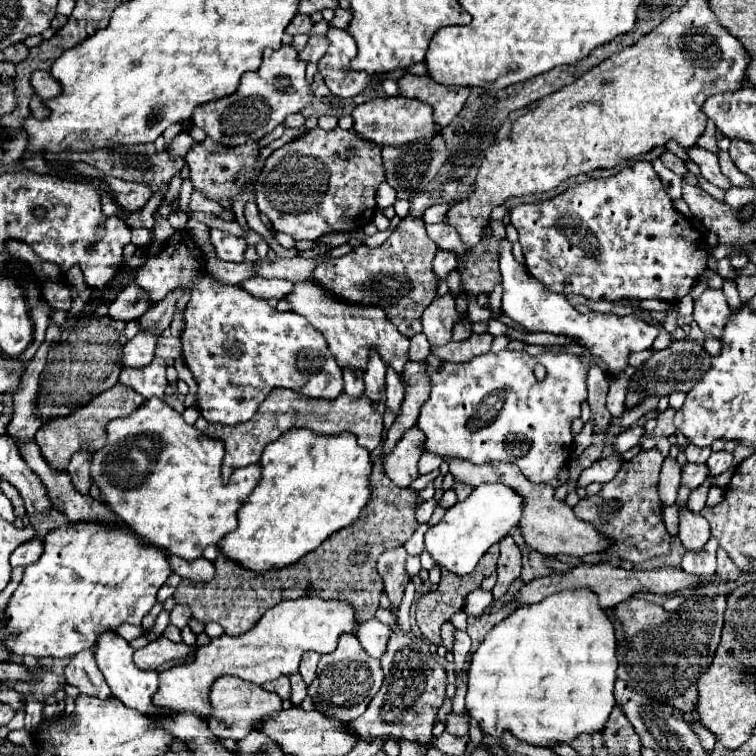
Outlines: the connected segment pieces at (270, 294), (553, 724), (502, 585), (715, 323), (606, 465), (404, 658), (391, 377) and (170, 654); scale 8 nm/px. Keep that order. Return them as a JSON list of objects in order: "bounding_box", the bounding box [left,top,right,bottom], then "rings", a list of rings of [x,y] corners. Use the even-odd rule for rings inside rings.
[{"bounding_box":[241,276,293,300],"rings":[[[263,276],[247,280],[241,286],[261,300],[283,300],[285,294],[289,294],[289,290],[293,290],[293,282],[289,282],[289,280],[263,278]]]},{"bounding_box":[467,590,615,748],"rings":[[[591,590],[559,592],[537,604],[517,608],[485,636],[467,672],[467,714],[479,724],[483,734],[493,738],[509,732],[517,742],[543,748],[571,744],[579,734],[603,730],[615,706],[615,670],[615,628],[599,608],[597,596]]]},{"bounding_box":[493,536,521,598],"rings":[[[505,536],[501,542],[501,556],[499,556],[499,562],[497,562],[497,572],[499,572],[499,578],[497,578],[497,584],[493,588],[493,596],[495,598],[501,598],[509,584],[513,580],[519,578],[521,574],[521,552],[517,548],[517,544],[513,542],[511,536]]]},{"bounding_box":[695,288,731,340],"rings":[[[707,288],[697,300],[695,300],[695,322],[703,330],[705,338],[717,338],[721,340],[721,328],[725,328],[725,322],[729,320],[731,308],[725,300],[723,290]]]},{"bounding_box":[577,454,623,488],"rings":[[[617,454],[595,462],[591,468],[585,468],[585,470],[581,472],[581,476],[579,476],[579,480],[577,480],[577,488],[587,488],[587,486],[593,484],[593,482],[605,484],[605,482],[613,480],[613,476],[615,476],[617,470],[621,468],[621,464],[623,464],[623,462],[621,462],[621,458],[619,458]]]},{"bounding_box":[345,628,447,744],"rings":[[[399,628],[393,630],[389,646],[385,656],[381,658],[381,666],[385,672],[385,680],[381,690],[375,694],[367,710],[361,714],[361,718],[349,722],[345,730],[355,734],[359,740],[393,740],[393,742],[415,742],[415,744],[427,744],[431,740],[431,730],[435,726],[437,710],[443,706],[445,700],[445,686],[447,686],[447,674],[441,668],[441,664],[435,662],[435,658],[429,652],[429,646],[417,638],[415,634],[403,634]],[[379,724],[401,724],[401,728],[375,728]]]},{"bounding_box":[385,366,403,414],"rings":[[[387,366],[387,392],[385,392],[385,406],[393,412],[399,414],[401,412],[401,402],[403,402],[403,384],[399,380],[399,376]]]},{"bounding_box":[135,636,195,670],"rings":[[[165,636],[149,642],[145,648],[135,650],[135,664],[141,670],[157,670],[159,666],[163,666],[169,660],[185,660],[187,656],[195,654],[195,648],[189,648],[187,644],[175,644],[171,640],[167,640]]]}]

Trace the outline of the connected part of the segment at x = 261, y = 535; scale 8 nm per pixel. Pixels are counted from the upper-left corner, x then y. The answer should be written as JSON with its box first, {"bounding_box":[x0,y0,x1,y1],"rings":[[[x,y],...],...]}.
{"bounding_box":[217,428,371,574],"rings":[[[293,428],[263,450],[259,464],[261,480],[237,512],[237,530],[217,542],[223,556],[255,574],[295,564],[333,532],[351,526],[371,498],[369,452],[349,432],[325,438]]]}

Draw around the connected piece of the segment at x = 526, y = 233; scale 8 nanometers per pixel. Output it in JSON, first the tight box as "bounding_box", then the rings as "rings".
{"bounding_box":[511,160,709,302],"rings":[[[639,160],[633,162],[629,166],[625,166],[617,176],[613,178],[601,178],[601,180],[587,180],[583,184],[571,186],[567,192],[547,200],[547,202],[539,202],[539,204],[521,204],[517,208],[511,210],[511,224],[517,228],[519,232],[519,244],[523,246],[523,256],[525,256],[525,264],[529,274],[533,274],[533,278],[537,278],[545,288],[559,292],[559,294],[581,294],[589,300],[609,300],[609,302],[619,302],[619,300],[645,300],[645,298],[657,298],[657,300],[665,300],[665,302],[679,302],[683,296],[689,294],[689,290],[693,288],[693,284],[699,280],[699,276],[703,274],[703,270],[707,268],[707,258],[709,258],[709,246],[705,242],[705,238],[701,236],[701,232],[681,214],[673,208],[671,198],[667,196],[667,192],[661,186],[659,176],[655,174],[651,162]]]}

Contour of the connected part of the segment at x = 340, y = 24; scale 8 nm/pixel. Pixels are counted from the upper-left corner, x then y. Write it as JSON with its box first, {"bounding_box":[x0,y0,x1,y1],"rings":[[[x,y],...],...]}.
{"bounding_box":[329,8,351,30],"rings":[[[337,8],[335,10],[335,18],[329,22],[331,28],[339,28],[339,30],[345,30],[347,24],[349,24],[351,16],[349,16],[349,10],[343,10],[343,8]]]}

